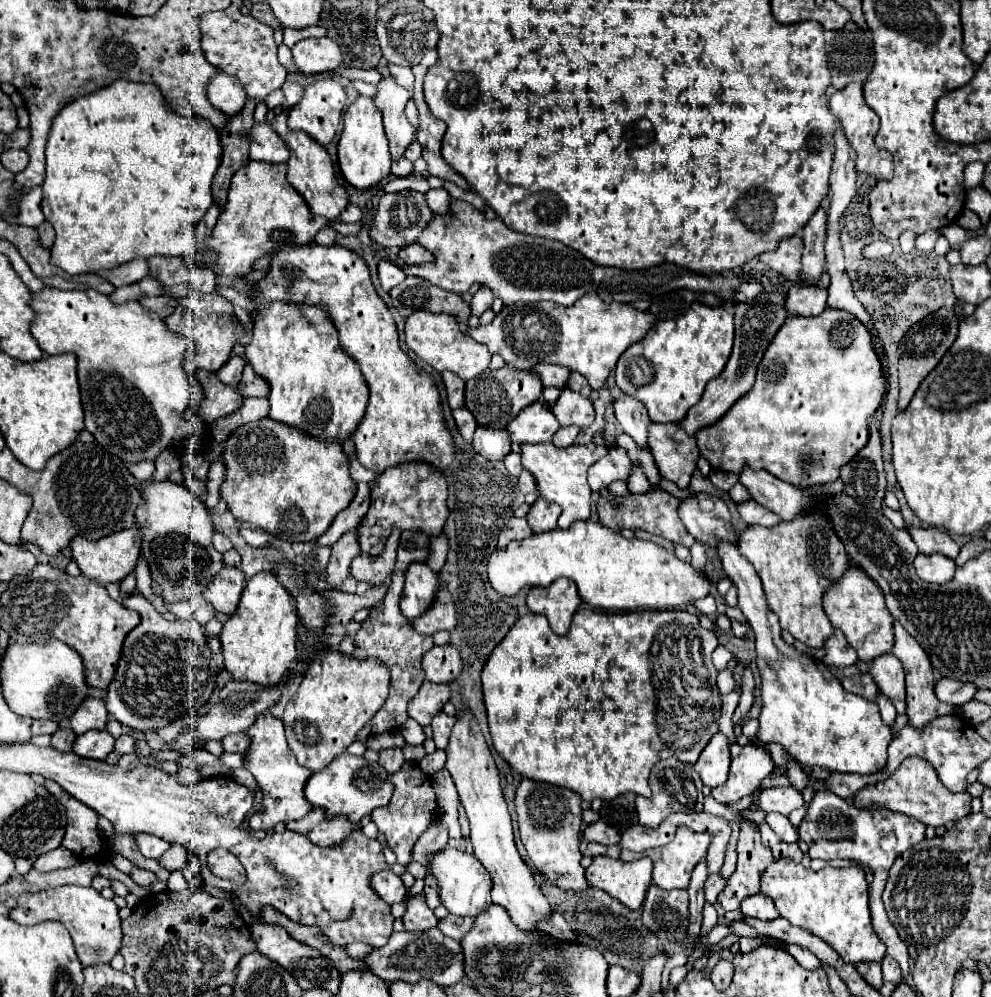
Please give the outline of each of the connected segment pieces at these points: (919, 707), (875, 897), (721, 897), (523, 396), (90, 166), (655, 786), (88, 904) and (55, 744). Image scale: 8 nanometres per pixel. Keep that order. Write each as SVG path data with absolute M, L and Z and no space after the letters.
M894 620L894 636L896 636L896 642L894 642L894 650L892 654L898 656L898 660L902 662L904 666L904 672L906 672L906 704L908 704L908 710L906 710L906 716L910 720L912 726L916 728L924 728L924 724L928 724L930 720L934 720L936 716L942 716L942 714L950 714L954 710L954 706L950 704L944 704L940 702L936 696L934 696L934 674L932 674L932 666L930 666L930 660L928 660L928 654L922 650L922 646L900 626L900 622Z
M818 790L808 806L808 812L798 828L798 836L808 844L810 858L820 860L834 860L834 858L850 858L856 862L862 862L874 870L874 882L870 888L870 912L872 912L872 924L878 934L878 938L888 946L888 956L892 956L902 970L903 979L909 973L908 946L898 938L896 928L888 922L884 904L882 904L882 890L888 878L888 870L892 862L902 854L904 850L912 848L914 844L924 840L926 824L918 822L916 818L908 818L898 812L890 810L860 810L854 804L850 804L844 798L838 798L836 794L828 790Z
M742 822L738 840L738 866L722 894L718 894L718 904L724 910L738 910L744 898L760 892L760 876L768 864L772 864L772 860L772 852L760 842L760 830L754 824Z
M504 366L500 370L486 370L484 374L472 378L466 382L466 394L464 394L464 408L470 410L470 414L476 418L480 426L490 426L490 428L504 428L516 414L524 408L530 406L532 402L538 400L542 394L540 378L536 374L516 370L512 366Z
M116 80L110 86L104 86L88 96L76 98L68 106L64 106L56 118L52 120L50 134L46 140L46 180L42 184L42 212L46 220L54 226L56 240L52 244L52 256L50 262L62 268L68 274L88 274L88 272L98 272L104 268L114 268L124 262L130 262L134 258L150 258L150 256L192 256L194 254L194 228L206 214L206 210L212 206L212 178L214 172L220 166L222 158L222 144L218 138L216 128L204 120L204 118L186 118L176 114L160 94L156 84L134 84L128 80Z
M674 756L654 764L652 774L650 774L650 788L652 788L650 798L642 798L642 796L636 798L636 812L642 826L656 828L672 812L700 812L702 810L704 794L702 794L702 782L698 774L694 772L690 764L684 764Z
M58 886L58 888L48 888L44 892L30 894L22 906L16 906L10 912L10 918L24 926L32 926L46 920L62 922L74 940L76 954L84 968L96 966L96 964L110 964L110 960L122 948L122 928L120 928L118 906L112 900L102 898L92 888Z
M60 728L60 730L52 736L52 748L60 750L60 752L70 752L74 740L76 740L76 734L74 734L70 728Z

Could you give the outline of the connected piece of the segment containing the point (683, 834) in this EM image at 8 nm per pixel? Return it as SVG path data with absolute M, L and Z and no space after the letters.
M678 826L676 838L668 846L644 852L642 856L654 862L654 884L662 890L686 888L694 866L708 852L710 840L710 834L698 834L686 826Z

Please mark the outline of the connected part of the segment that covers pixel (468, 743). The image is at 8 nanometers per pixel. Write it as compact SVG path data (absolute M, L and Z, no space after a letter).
M466 708L456 716L456 724L452 728L448 746L446 746L446 770L452 774L456 790L460 794L460 802L468 814L470 820L470 840L474 846L474 856L482 862L482 866L488 870L492 878L492 902L500 904L508 910L510 918L516 922L516 926L524 930L534 930L538 926L538 920L548 918L552 912L550 902L540 892L538 884L532 878L530 868L520 858L514 834L512 834L512 820L506 808L506 800L502 796L500 788L500 774L494 762L494 756L484 740L484 734L472 716L472 712Z

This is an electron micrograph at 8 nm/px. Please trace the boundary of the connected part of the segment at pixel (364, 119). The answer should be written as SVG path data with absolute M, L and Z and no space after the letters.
M360 96L354 104L348 106L344 114L344 130L338 140L338 164L344 180L352 184L358 190L368 190L372 186L378 186L380 180L384 180L390 174L390 162L392 156L388 152L388 140L384 134L380 110L372 106L370 98Z

